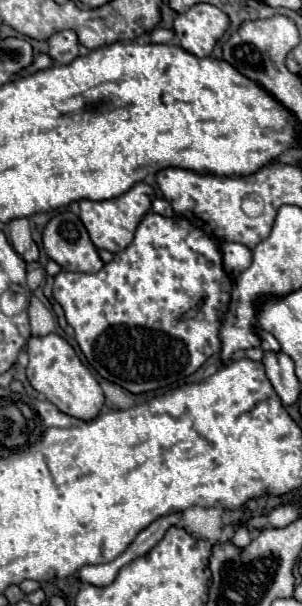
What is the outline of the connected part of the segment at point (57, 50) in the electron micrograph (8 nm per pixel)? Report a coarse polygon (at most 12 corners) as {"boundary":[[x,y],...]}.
{"boundary":[[70,30],[54,34],[50,58],[70,64],[78,56],[78,36]]}

